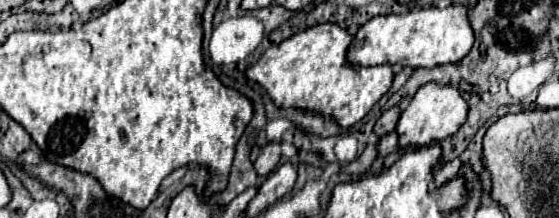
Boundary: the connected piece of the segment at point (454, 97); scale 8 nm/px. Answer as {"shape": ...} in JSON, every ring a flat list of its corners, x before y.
{"shape":[[436,82,420,86,420,90,412,98,412,104,402,112,398,120,396,132,400,136,400,146,430,146,434,142,444,140,446,136,452,136,466,122,468,110,470,106,456,86]]}

